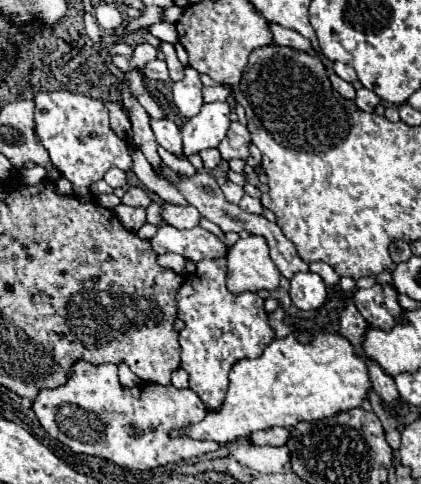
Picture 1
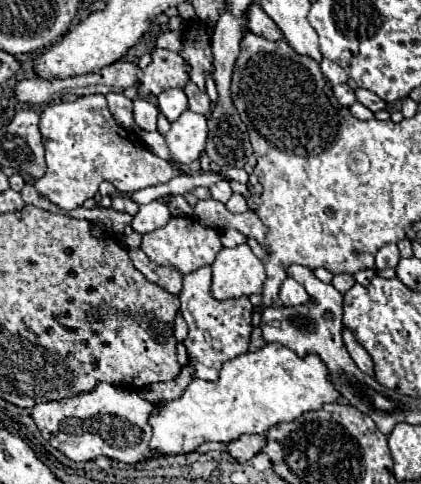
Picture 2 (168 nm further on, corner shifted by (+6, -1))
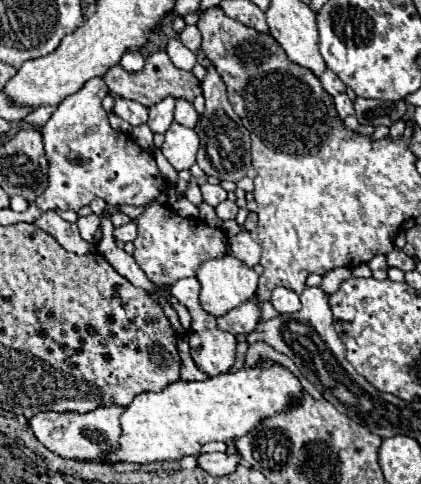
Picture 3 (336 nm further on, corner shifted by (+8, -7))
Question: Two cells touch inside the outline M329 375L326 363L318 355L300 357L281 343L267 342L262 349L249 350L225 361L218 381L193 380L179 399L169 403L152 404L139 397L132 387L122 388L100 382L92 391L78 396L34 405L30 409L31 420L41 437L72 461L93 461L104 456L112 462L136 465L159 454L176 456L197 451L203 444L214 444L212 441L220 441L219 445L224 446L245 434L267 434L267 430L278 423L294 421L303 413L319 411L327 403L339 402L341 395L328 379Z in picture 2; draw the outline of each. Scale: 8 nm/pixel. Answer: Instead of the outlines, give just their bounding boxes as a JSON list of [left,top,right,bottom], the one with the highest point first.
[[149,342,341,456],[30,382,159,465]]

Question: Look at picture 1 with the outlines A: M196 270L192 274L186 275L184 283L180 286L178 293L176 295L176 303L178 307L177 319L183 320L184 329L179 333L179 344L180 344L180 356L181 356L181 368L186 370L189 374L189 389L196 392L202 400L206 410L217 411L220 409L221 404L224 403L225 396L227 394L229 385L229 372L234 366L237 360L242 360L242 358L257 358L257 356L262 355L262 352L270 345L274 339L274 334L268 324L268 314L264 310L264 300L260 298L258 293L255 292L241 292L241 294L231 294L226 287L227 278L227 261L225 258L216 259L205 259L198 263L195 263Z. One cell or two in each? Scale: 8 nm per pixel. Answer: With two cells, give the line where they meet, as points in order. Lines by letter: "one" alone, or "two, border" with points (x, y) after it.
A: one

